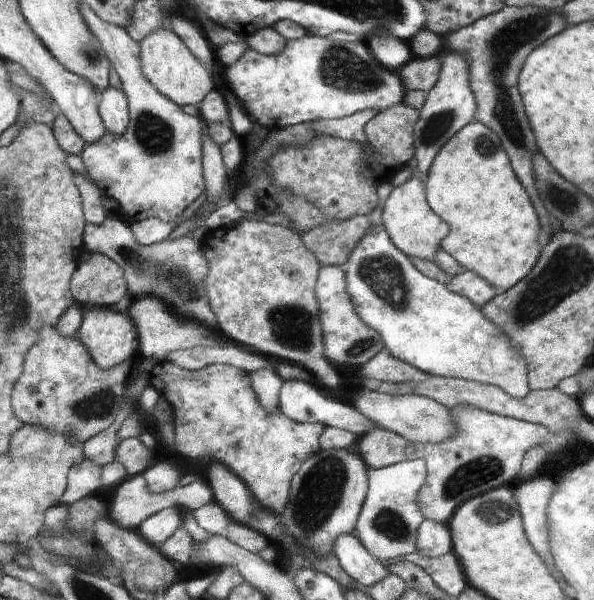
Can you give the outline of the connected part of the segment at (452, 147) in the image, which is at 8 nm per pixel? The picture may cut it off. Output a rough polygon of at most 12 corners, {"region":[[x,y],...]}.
{"region":[[475,120],[422,179],[440,248],[509,290],[541,251],[500,136]]}

